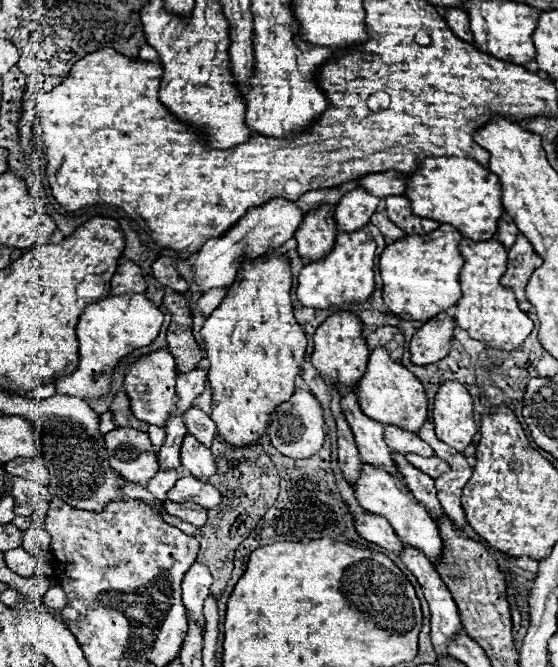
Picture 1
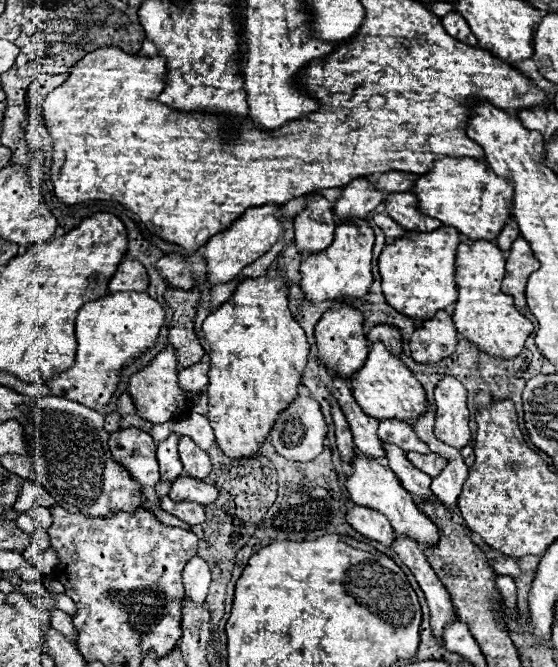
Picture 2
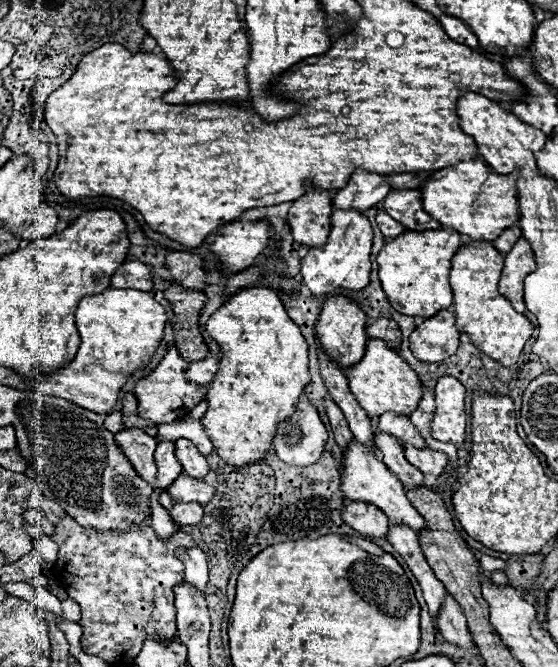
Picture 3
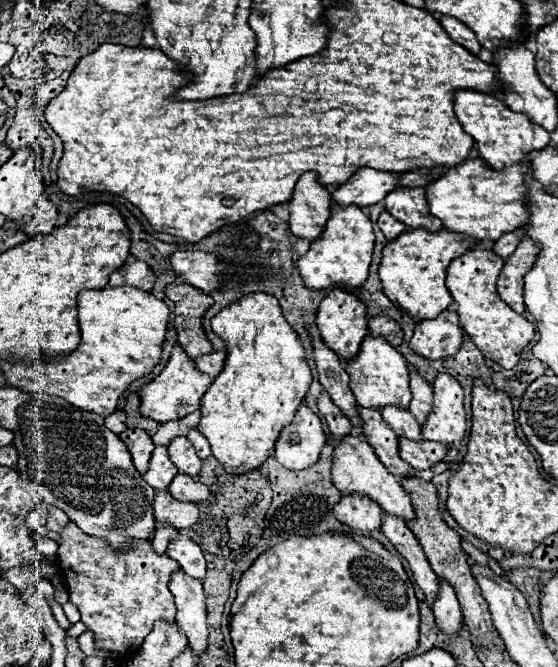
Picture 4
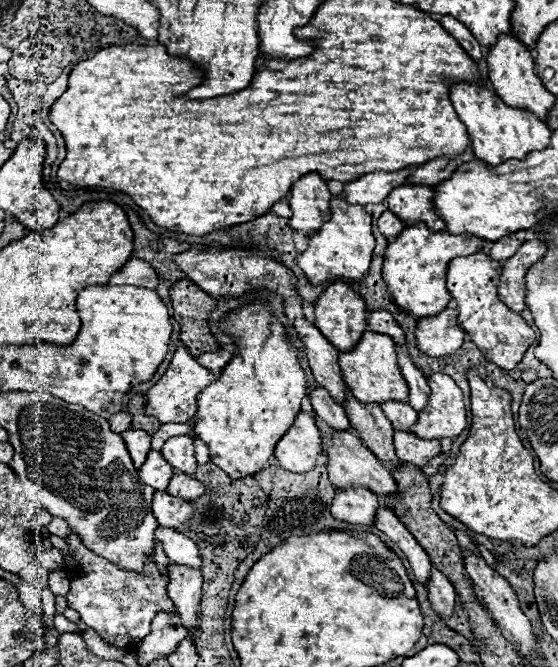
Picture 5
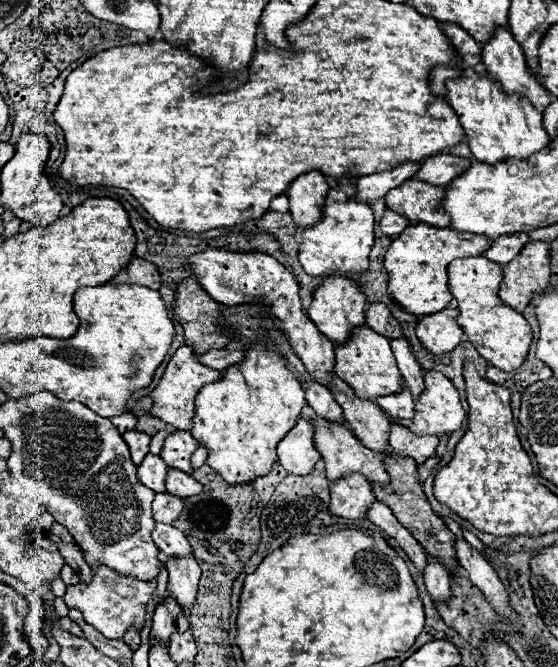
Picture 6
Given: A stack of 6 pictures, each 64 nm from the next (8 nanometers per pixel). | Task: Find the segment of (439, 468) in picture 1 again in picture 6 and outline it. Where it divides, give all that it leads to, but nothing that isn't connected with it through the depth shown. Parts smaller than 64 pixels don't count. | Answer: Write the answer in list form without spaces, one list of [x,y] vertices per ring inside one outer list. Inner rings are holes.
[[[392,424],[388,442],[392,450],[396,450],[394,454],[412,458],[416,460],[416,464],[424,464],[430,456],[434,456],[436,446],[438,446],[436,436],[416,436],[406,426],[400,426],[400,424]]]

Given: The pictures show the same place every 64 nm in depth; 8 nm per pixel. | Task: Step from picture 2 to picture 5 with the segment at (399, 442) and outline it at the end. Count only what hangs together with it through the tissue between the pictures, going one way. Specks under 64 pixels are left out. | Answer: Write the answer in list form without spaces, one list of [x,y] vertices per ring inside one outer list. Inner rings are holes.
[[[390,400],[390,402],[384,402],[380,406],[382,406],[386,418],[392,422],[394,430],[412,432],[412,426],[416,424],[418,414],[410,408],[408,402],[394,402],[394,400]]]

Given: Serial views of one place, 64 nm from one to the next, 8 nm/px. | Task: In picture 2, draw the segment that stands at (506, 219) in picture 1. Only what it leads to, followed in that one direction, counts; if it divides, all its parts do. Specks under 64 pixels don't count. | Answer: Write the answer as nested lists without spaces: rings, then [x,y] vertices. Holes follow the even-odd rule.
[[[508,220],[496,238],[496,242],[488,240],[464,240],[458,246],[456,256],[456,284],[458,284],[458,302],[452,314],[456,330],[464,334],[470,342],[474,342],[480,350],[492,356],[514,358],[520,354],[526,338],[532,334],[532,322],[520,314],[514,306],[514,298],[500,290],[500,282],[504,278],[506,258],[504,252],[510,250],[512,242],[520,236],[520,230],[514,220]]]

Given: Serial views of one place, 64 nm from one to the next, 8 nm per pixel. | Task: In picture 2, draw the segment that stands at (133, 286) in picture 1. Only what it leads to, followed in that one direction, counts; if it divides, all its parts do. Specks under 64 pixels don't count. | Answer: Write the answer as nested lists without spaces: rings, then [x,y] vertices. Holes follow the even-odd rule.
[[[124,260],[110,280],[110,292],[146,292],[148,274],[146,268],[136,260]]]

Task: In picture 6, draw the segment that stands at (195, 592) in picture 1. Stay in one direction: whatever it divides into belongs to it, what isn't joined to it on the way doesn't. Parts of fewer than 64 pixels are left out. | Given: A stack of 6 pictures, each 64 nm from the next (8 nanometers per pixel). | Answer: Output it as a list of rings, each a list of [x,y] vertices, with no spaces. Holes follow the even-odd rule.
[[[156,522],[154,530],[152,530],[152,540],[160,548],[160,552],[166,556],[186,558],[186,556],[192,556],[192,552],[194,552],[188,538],[178,528],[168,526],[168,524]]]

